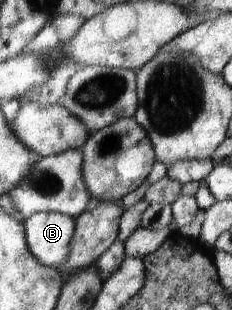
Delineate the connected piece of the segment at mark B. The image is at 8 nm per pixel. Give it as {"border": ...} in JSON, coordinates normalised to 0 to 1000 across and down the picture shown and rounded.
{"border":[[[263,684],[155,687],[103,713],[134,810],[194,855],[263,865],[306,823],[336,703]]]}

